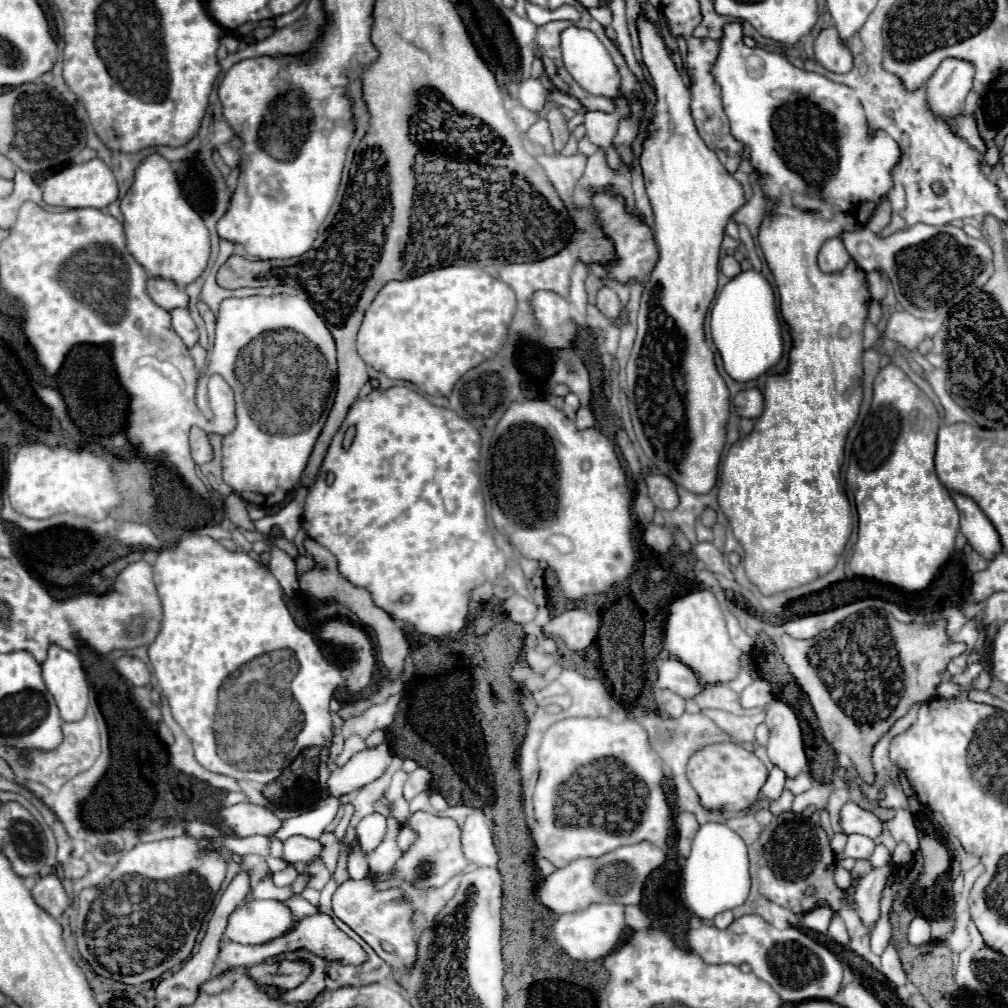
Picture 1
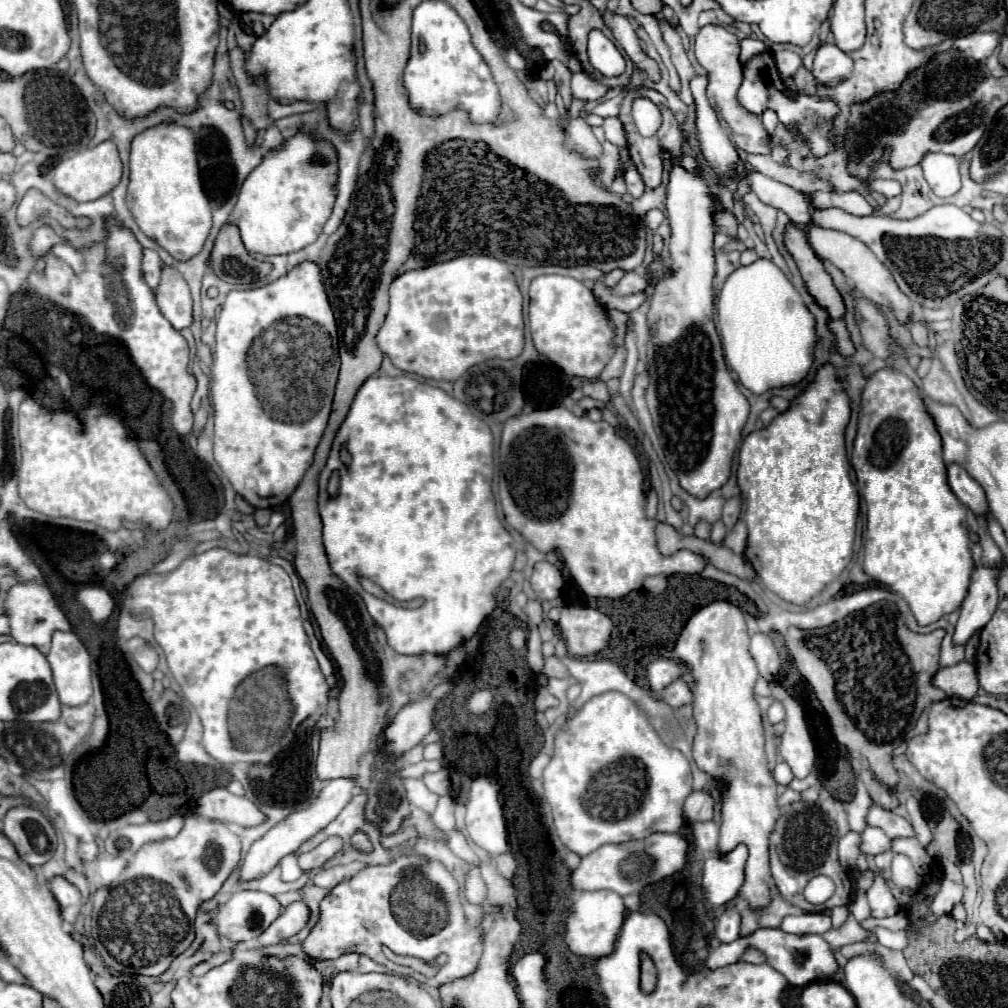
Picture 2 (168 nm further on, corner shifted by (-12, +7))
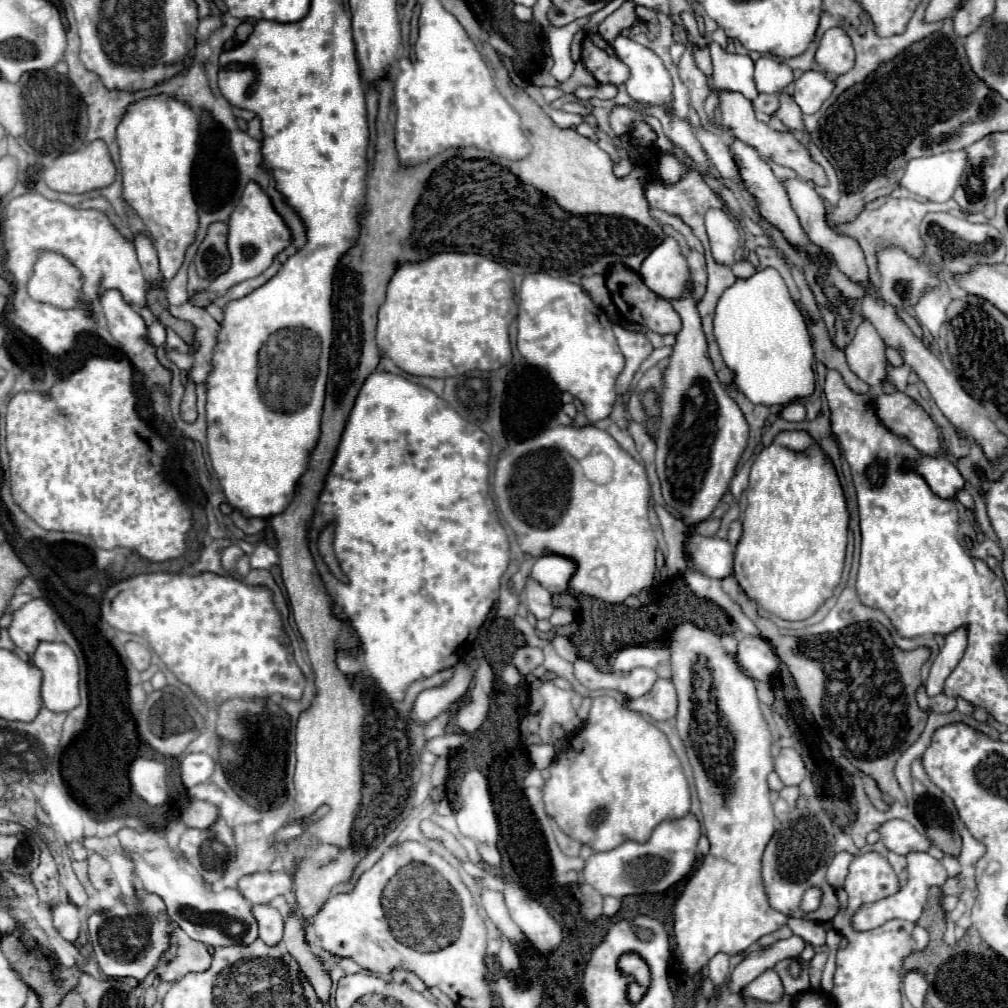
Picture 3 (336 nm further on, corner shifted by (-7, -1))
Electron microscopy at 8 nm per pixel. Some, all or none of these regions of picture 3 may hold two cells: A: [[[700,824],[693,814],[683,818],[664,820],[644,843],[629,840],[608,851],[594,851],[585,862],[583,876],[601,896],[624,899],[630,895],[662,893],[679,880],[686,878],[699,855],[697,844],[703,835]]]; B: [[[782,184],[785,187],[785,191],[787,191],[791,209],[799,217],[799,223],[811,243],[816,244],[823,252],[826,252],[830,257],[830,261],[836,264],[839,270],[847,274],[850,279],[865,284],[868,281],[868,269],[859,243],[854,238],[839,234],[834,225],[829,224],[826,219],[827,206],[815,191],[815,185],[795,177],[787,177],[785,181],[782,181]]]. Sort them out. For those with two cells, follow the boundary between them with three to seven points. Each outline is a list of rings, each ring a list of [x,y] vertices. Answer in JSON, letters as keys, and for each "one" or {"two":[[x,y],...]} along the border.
{"A":"one","B":"one"}

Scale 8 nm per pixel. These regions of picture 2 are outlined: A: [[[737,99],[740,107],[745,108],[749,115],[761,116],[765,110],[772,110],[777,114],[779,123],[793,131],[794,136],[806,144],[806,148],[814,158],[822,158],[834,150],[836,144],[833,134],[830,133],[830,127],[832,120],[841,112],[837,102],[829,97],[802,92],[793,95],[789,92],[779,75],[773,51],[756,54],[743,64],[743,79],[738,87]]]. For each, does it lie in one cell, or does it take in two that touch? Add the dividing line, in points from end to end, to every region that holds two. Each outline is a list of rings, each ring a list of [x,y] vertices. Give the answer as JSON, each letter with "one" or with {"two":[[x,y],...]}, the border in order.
{"A":"one"}

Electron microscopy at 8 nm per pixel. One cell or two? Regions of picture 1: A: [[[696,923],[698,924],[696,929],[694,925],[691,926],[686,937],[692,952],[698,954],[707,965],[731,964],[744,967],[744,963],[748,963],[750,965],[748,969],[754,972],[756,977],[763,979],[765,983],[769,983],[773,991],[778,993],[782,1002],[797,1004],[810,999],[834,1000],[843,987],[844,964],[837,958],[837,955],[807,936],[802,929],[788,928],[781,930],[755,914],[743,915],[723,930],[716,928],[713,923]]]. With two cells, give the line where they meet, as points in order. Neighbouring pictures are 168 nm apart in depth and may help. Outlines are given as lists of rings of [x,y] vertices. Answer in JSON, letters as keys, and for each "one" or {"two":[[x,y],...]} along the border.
{"A":"one"}

